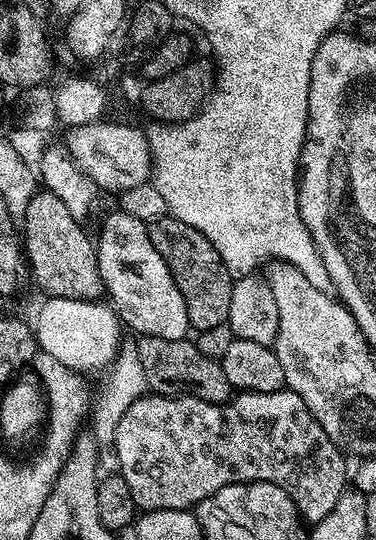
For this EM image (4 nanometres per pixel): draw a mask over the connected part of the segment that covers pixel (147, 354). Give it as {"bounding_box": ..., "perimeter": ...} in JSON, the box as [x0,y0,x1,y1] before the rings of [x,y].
{"bounding_box":[135,336,233,403],"perimeter":[[[140,336],[135,343],[143,375],[148,388],[156,394],[176,394],[187,390],[190,394],[210,403],[225,403],[233,393],[232,387],[225,377],[222,364],[207,358],[192,340],[178,339],[170,341],[168,338]]]}

